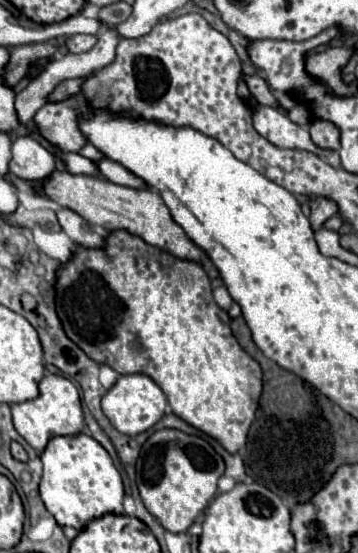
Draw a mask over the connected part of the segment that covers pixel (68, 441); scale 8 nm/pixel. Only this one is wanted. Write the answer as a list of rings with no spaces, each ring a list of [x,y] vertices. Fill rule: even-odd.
[[[87,434],[55,436],[41,454],[43,476],[39,484],[41,500],[61,528],[71,526],[81,532],[91,520],[103,514],[123,514],[123,482],[107,450]]]

